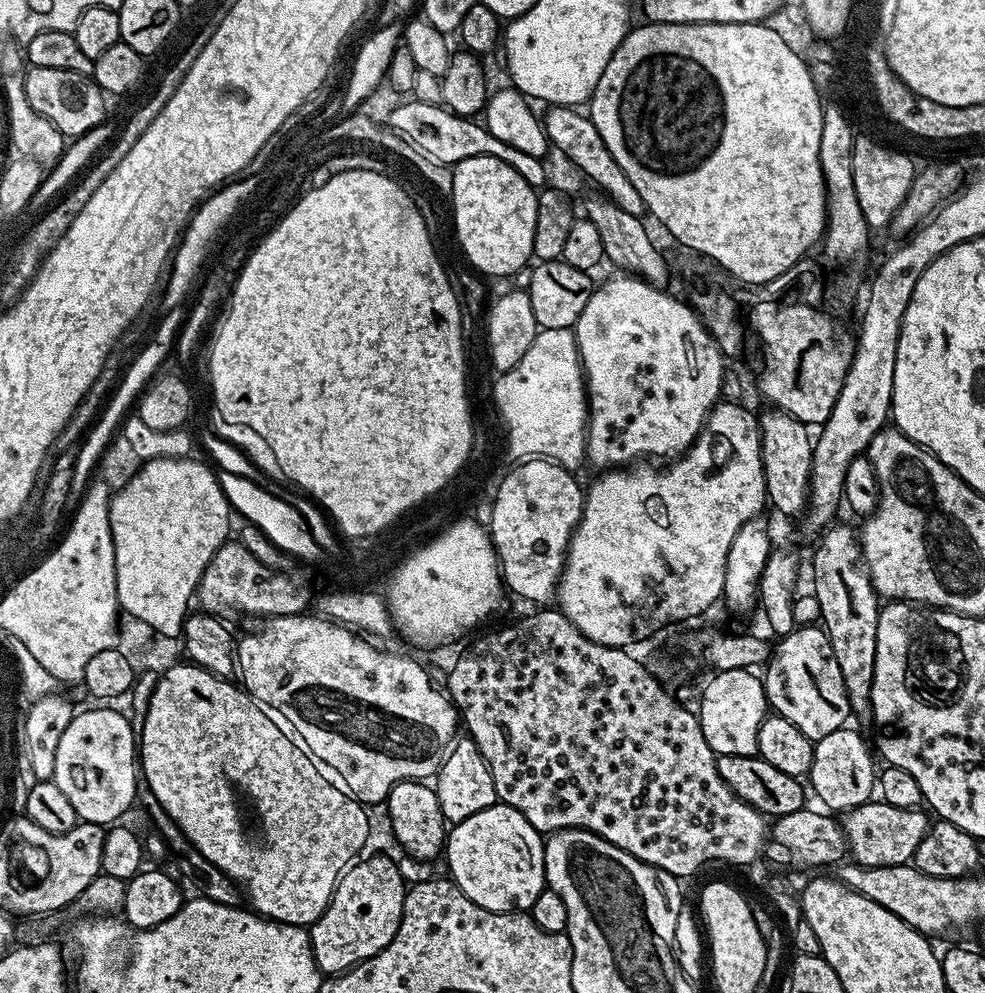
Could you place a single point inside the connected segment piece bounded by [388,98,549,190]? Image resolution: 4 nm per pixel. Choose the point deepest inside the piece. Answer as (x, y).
(447, 139)

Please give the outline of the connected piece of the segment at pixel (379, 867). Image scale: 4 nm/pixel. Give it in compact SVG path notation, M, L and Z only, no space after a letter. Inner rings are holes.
M372 856L369 860L360 858L340 877L328 909L310 926L312 953L321 973L339 974L378 954L398 934L400 919L404 913L406 881L400 872L400 865L388 856Z

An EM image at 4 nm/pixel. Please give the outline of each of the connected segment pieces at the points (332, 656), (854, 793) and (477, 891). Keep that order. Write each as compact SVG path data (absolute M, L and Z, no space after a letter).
M299 614L293 616L269 616L263 621L261 628L248 632L244 637L239 637L236 645L236 662L238 665L238 676L245 688L258 702L262 702L270 710L278 710L280 716L285 718L291 731L299 738L303 747L312 756L312 759L325 763L330 768L334 782L342 790L346 790L360 804L371 806L371 804L383 805L388 799L390 790L398 782L403 780L419 780L428 782L439 772L444 765L444 757L448 755L457 739L456 724L458 728L458 713L456 705L443 691L440 692L432 685L428 672L416 660L408 656L395 656L392 652L383 652L375 648L371 639L357 634L350 627L341 623L335 623L330 619L321 618L319 615Z
M852 726L834 730L834 734L826 734L826 738L813 743L812 749L814 762L807 779L812 780L812 788L816 791L817 798L825 804L821 804L825 809L836 814L843 814L873 799L874 789L878 784L878 768L877 765L872 765L874 752L869 741L867 744L852 729Z
M497 802L494 806L490 806L486 810L478 810L478 814L470 814L470 818L466 818L462 822L451 825L450 831L446 836L446 857L448 856L448 872L453 884L456 884L462 890L462 894L466 894L466 898L470 898L470 902L474 902L478 906L482 906L491 912L528 912L538 898L538 894L545 891L546 881L544 878L544 840L541 833L536 831L534 826L530 826L530 822L526 822L526 818L518 810L514 810L508 804Z

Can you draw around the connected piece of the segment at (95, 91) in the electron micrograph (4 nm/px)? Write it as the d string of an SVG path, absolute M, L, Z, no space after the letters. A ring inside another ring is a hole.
M51 66L29 67L24 73L26 102L42 118L46 118L66 138L85 135L106 120L104 115L105 93L101 92L91 76L74 74L74 70L54 70Z

